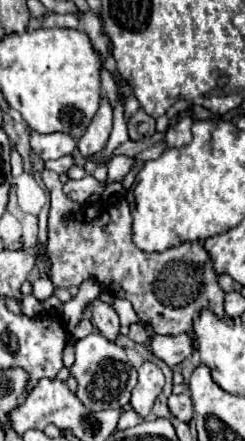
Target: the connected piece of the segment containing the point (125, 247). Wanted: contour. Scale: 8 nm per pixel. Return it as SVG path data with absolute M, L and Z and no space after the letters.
M43 170L41 178L45 186L51 192L51 210L49 210L49 232L47 232L47 256L51 258L51 282L61 288L81 286L85 280L95 278L101 286L105 286L109 292L113 292L115 298L125 298L133 304L133 310L137 312L139 320L155 334L161 336L177 336L177 334L191 334L193 322L199 318L203 310L211 310L215 316L223 318L223 288L219 286L219 276L213 270L213 260L209 252L203 248L201 242L183 242L181 246L169 248L165 252L143 252L137 248L131 240L131 210L129 202L125 198L109 204L101 204L99 214L95 220L85 218L81 212L85 210L83 204L71 200L63 192L63 182L59 180L59 174L53 170Z

